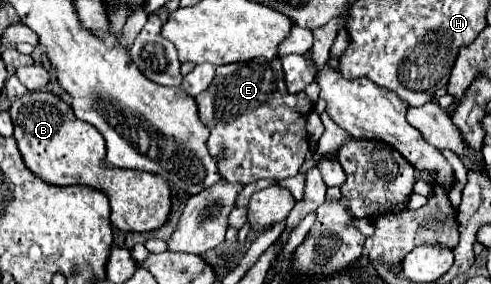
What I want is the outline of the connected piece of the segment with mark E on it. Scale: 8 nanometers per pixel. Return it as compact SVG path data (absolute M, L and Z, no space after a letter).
M254 58L248 62L218 66L210 88L196 96L196 104L202 124L210 130L210 136L206 140L210 156L222 156L218 160L220 178L226 182L250 184L260 178L284 180L298 174L298 168L304 164L308 152L306 114L304 108L298 106L298 96L290 96L286 90L280 60L268 62L264 58Z

